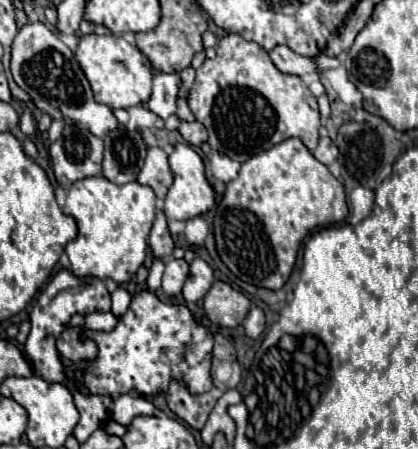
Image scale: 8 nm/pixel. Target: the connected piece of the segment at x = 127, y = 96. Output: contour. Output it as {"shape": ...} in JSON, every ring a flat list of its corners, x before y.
{"shape":[[87,34,79,40,79,48,75,50,75,58,79,66,83,68,95,100,99,104,111,106,111,108,131,108,131,106,143,106,147,104,147,98,151,96,151,68,147,58,141,54,141,50,133,44,129,44,121,36,105,34]]}

